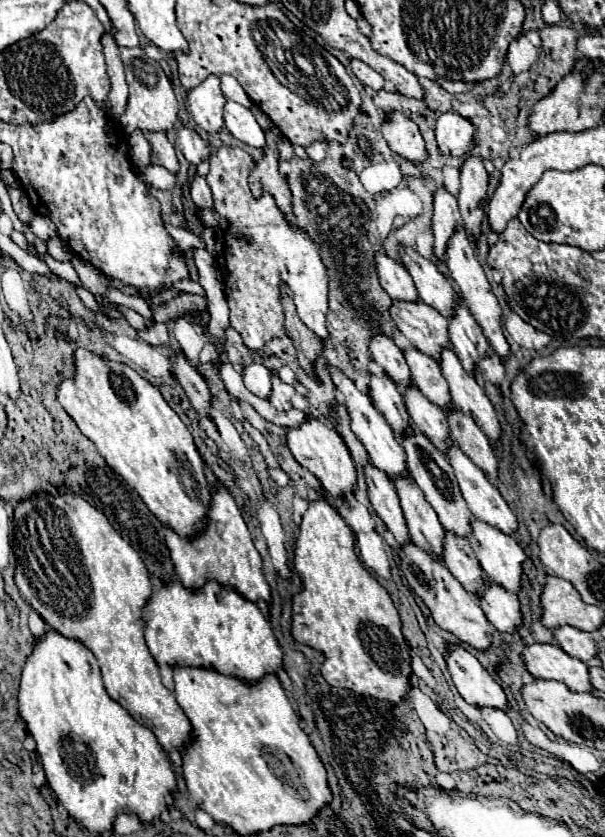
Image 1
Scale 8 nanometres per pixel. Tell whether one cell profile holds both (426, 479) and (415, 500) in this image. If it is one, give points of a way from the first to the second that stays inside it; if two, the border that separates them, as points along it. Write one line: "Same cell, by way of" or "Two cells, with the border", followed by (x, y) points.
Two cells, with the border (407, 472), (415, 480), (423, 495), (425, 495), (425, 499), (433, 507), (434, 512), (437, 513), (438, 520), (445, 530)

